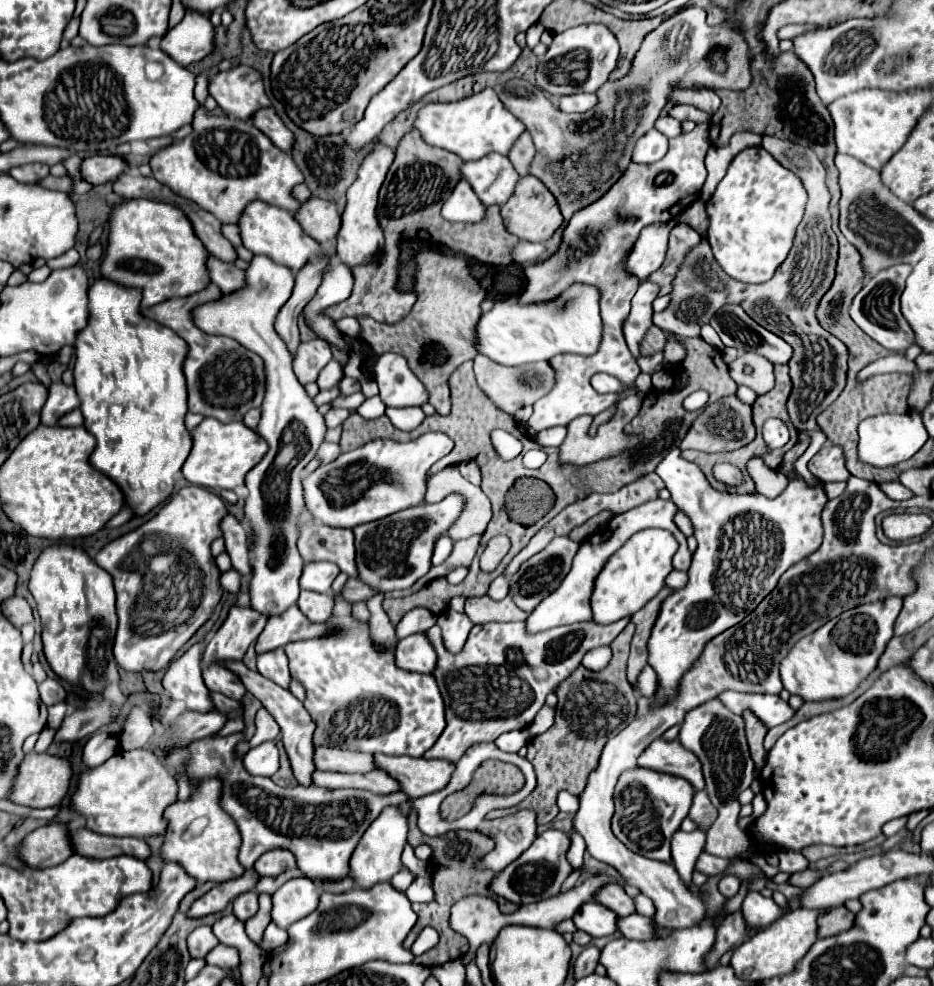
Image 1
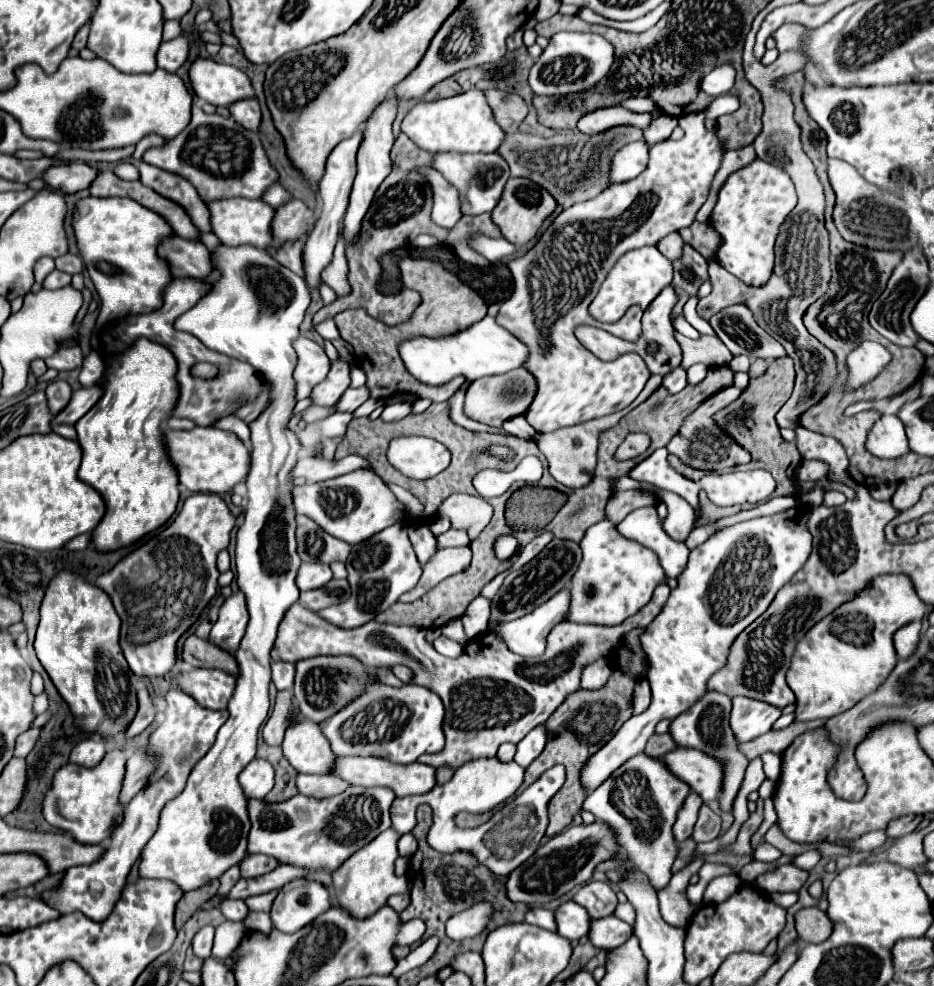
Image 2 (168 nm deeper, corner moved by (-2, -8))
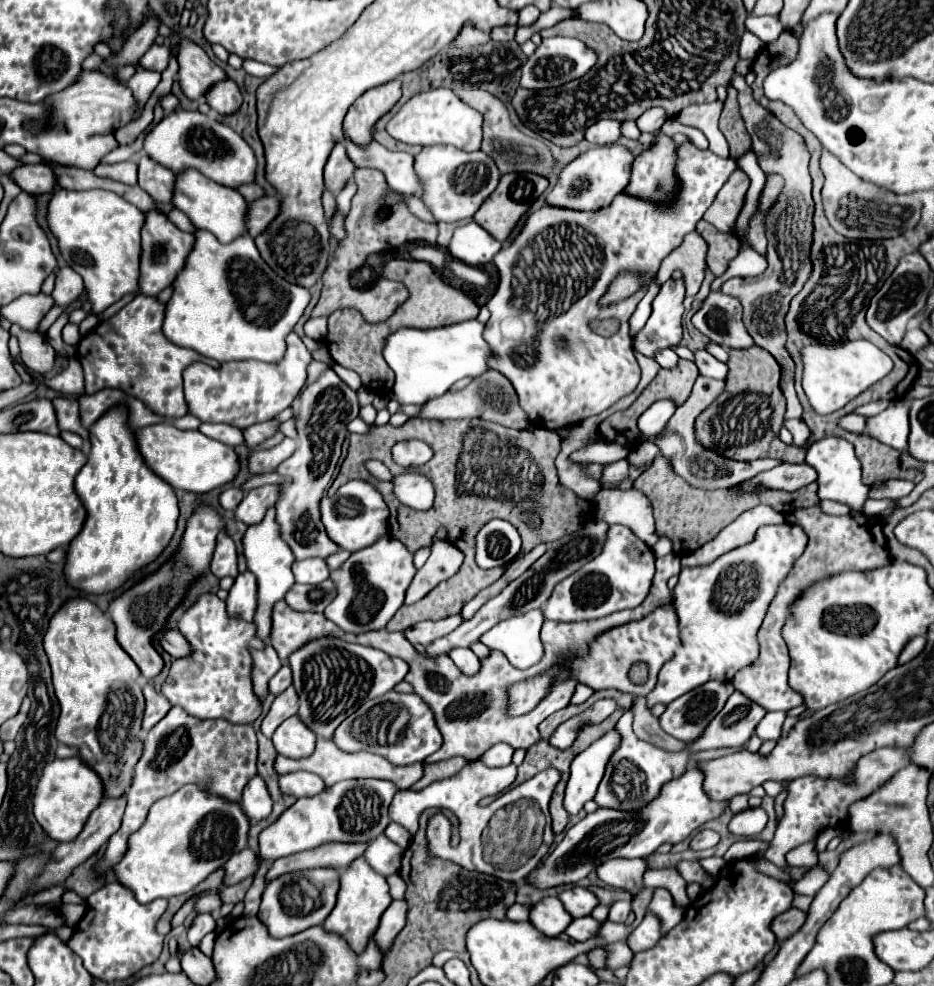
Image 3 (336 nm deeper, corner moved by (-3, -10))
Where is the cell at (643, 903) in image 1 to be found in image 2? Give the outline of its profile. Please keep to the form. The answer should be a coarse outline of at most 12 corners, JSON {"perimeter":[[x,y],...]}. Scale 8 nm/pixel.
{"perimeter":[[630,902],[618,904],[614,916],[634,924]]}

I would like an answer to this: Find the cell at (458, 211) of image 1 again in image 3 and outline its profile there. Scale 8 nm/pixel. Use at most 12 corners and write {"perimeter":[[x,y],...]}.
{"perimeter":[[347,140],[357,168],[377,168],[393,190],[421,198],[411,154]]}

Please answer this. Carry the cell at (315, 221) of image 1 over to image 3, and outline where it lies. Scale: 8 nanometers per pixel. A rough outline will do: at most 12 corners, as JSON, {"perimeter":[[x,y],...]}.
{"perimeter":[[265,196],[249,206],[247,232],[259,232],[277,218],[281,202]]}

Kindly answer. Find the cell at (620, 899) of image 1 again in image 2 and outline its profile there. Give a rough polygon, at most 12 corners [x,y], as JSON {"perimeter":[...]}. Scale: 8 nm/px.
{"perimeter":[[606,882],[584,884],[572,898],[590,918],[610,916],[618,900]]}

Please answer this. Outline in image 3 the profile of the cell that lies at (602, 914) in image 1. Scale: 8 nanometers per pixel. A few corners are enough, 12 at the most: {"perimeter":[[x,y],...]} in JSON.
{"perimeter":[[559,898],[531,906],[531,924],[559,936],[573,922]]}

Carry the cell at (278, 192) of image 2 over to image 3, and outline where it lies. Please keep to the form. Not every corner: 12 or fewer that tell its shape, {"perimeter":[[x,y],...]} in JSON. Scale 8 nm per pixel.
{"perimeter":[[245,184],[239,192],[245,200],[253,200],[265,196],[265,190],[257,184]]}

